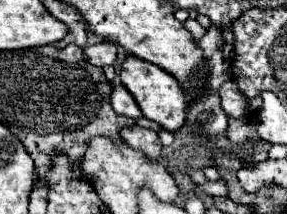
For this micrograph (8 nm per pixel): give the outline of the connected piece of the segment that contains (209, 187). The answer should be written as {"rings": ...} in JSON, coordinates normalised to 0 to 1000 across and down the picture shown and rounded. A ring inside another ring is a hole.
{"rings":[[[704,790],[690,799],[669,799],[662,808],[669,836],[697,864],[697,883],[718,902],[718,911],[739,911],[739,921],[780,921],[794,911],[794,855],[780,836],[760,836],[760,846],[725,846],[704,808]]]}

